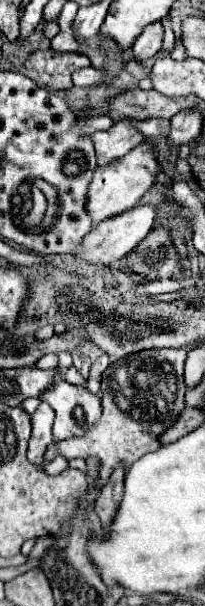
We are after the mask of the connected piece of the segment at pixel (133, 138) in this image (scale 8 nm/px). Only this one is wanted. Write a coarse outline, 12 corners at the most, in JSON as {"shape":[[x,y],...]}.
{"shape":[[129,121],[91,135],[97,163],[127,155],[145,135]]}

